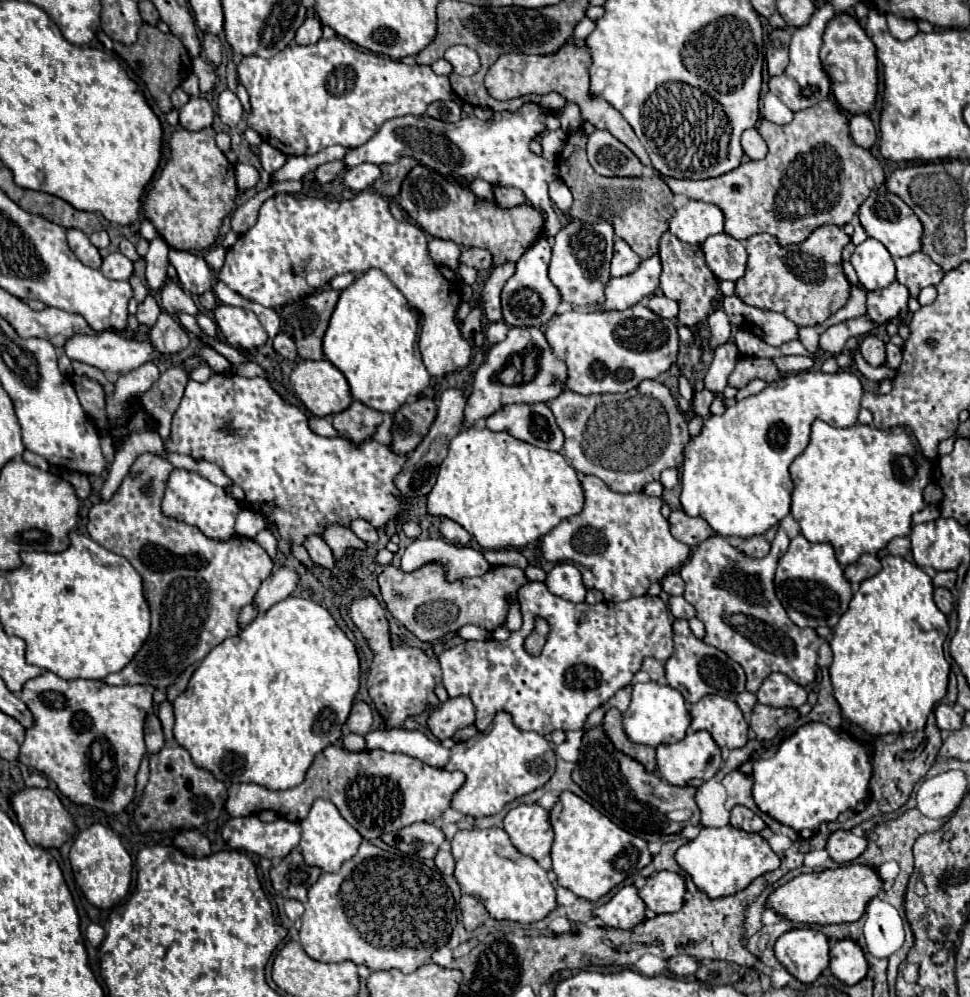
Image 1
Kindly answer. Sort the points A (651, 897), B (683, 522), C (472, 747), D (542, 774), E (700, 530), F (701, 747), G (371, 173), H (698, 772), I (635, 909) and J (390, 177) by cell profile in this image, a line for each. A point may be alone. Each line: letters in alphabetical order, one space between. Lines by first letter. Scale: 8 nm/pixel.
A
B E
C D
F H
G
I
J

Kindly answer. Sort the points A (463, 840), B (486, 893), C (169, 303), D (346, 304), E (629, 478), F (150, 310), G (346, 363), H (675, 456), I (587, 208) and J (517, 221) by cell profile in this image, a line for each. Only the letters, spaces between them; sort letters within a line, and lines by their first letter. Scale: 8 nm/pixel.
A B
C
D G
E H
F
I
J

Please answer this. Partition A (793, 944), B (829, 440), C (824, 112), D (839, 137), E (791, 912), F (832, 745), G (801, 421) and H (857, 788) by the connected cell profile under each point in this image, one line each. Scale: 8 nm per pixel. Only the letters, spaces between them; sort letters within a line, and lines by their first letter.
A
B
C D
E
F H
G

